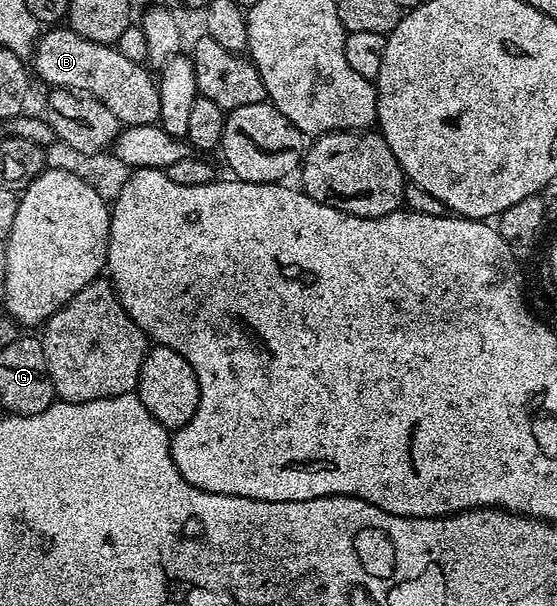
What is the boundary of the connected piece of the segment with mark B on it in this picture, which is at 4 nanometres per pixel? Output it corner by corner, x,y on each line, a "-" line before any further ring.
68,25
50,26
38,38
31,56
31,67
36,78
50,88
66,88
99,100
115,113
121,125
134,127
159,120
159,93
154,76
152,79
142,64
127,61
116,46
87,41

